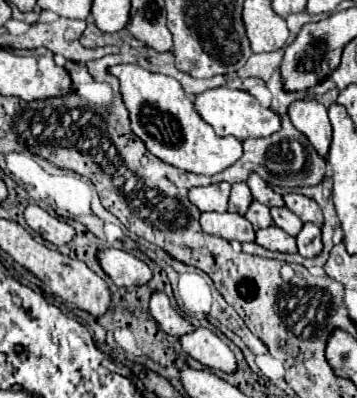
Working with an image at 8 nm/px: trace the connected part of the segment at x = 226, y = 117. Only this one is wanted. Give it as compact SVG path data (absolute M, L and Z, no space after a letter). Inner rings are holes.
M216 87L208 89L194 97L194 109L196 113L214 127L216 135L226 137L232 135L236 139L248 139L248 137L268 137L280 129L280 117L272 111L262 107L250 93L230 87Z

